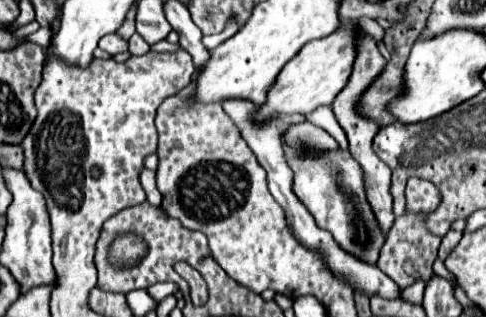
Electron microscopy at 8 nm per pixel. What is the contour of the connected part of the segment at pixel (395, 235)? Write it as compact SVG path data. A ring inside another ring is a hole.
M411 178L405 188L405 198L407 198L407 210L403 216L395 218L395 224L389 230L389 236L383 244L383 248L379 252L379 260L377 260L377 266L387 276L391 276L391 280L395 280L395 284L399 284L399 290L405 290L415 280L427 282L433 276L431 264L437 258L437 248L439 248L439 242L431 242L431 232L425 224L431 210L435 210L441 204L439 190L427 180Z

